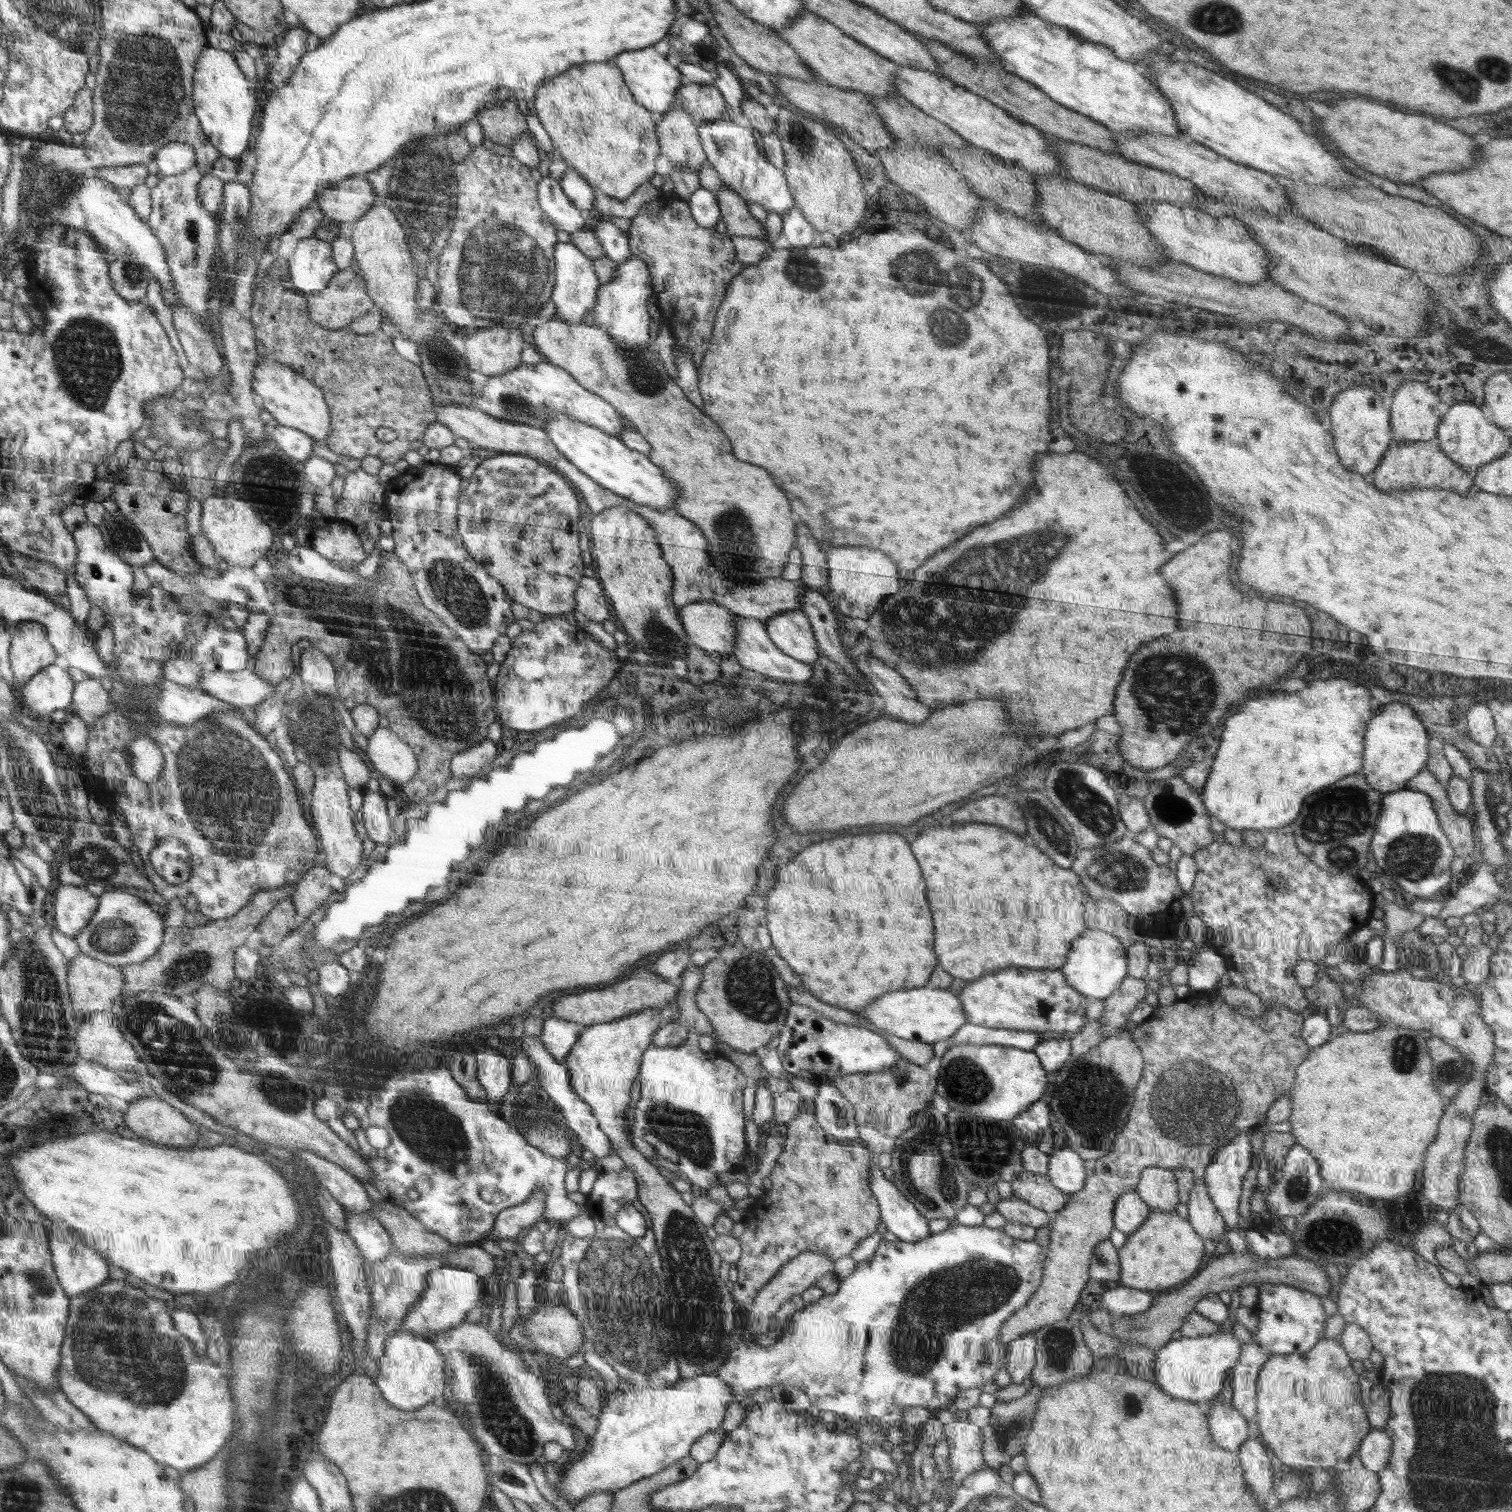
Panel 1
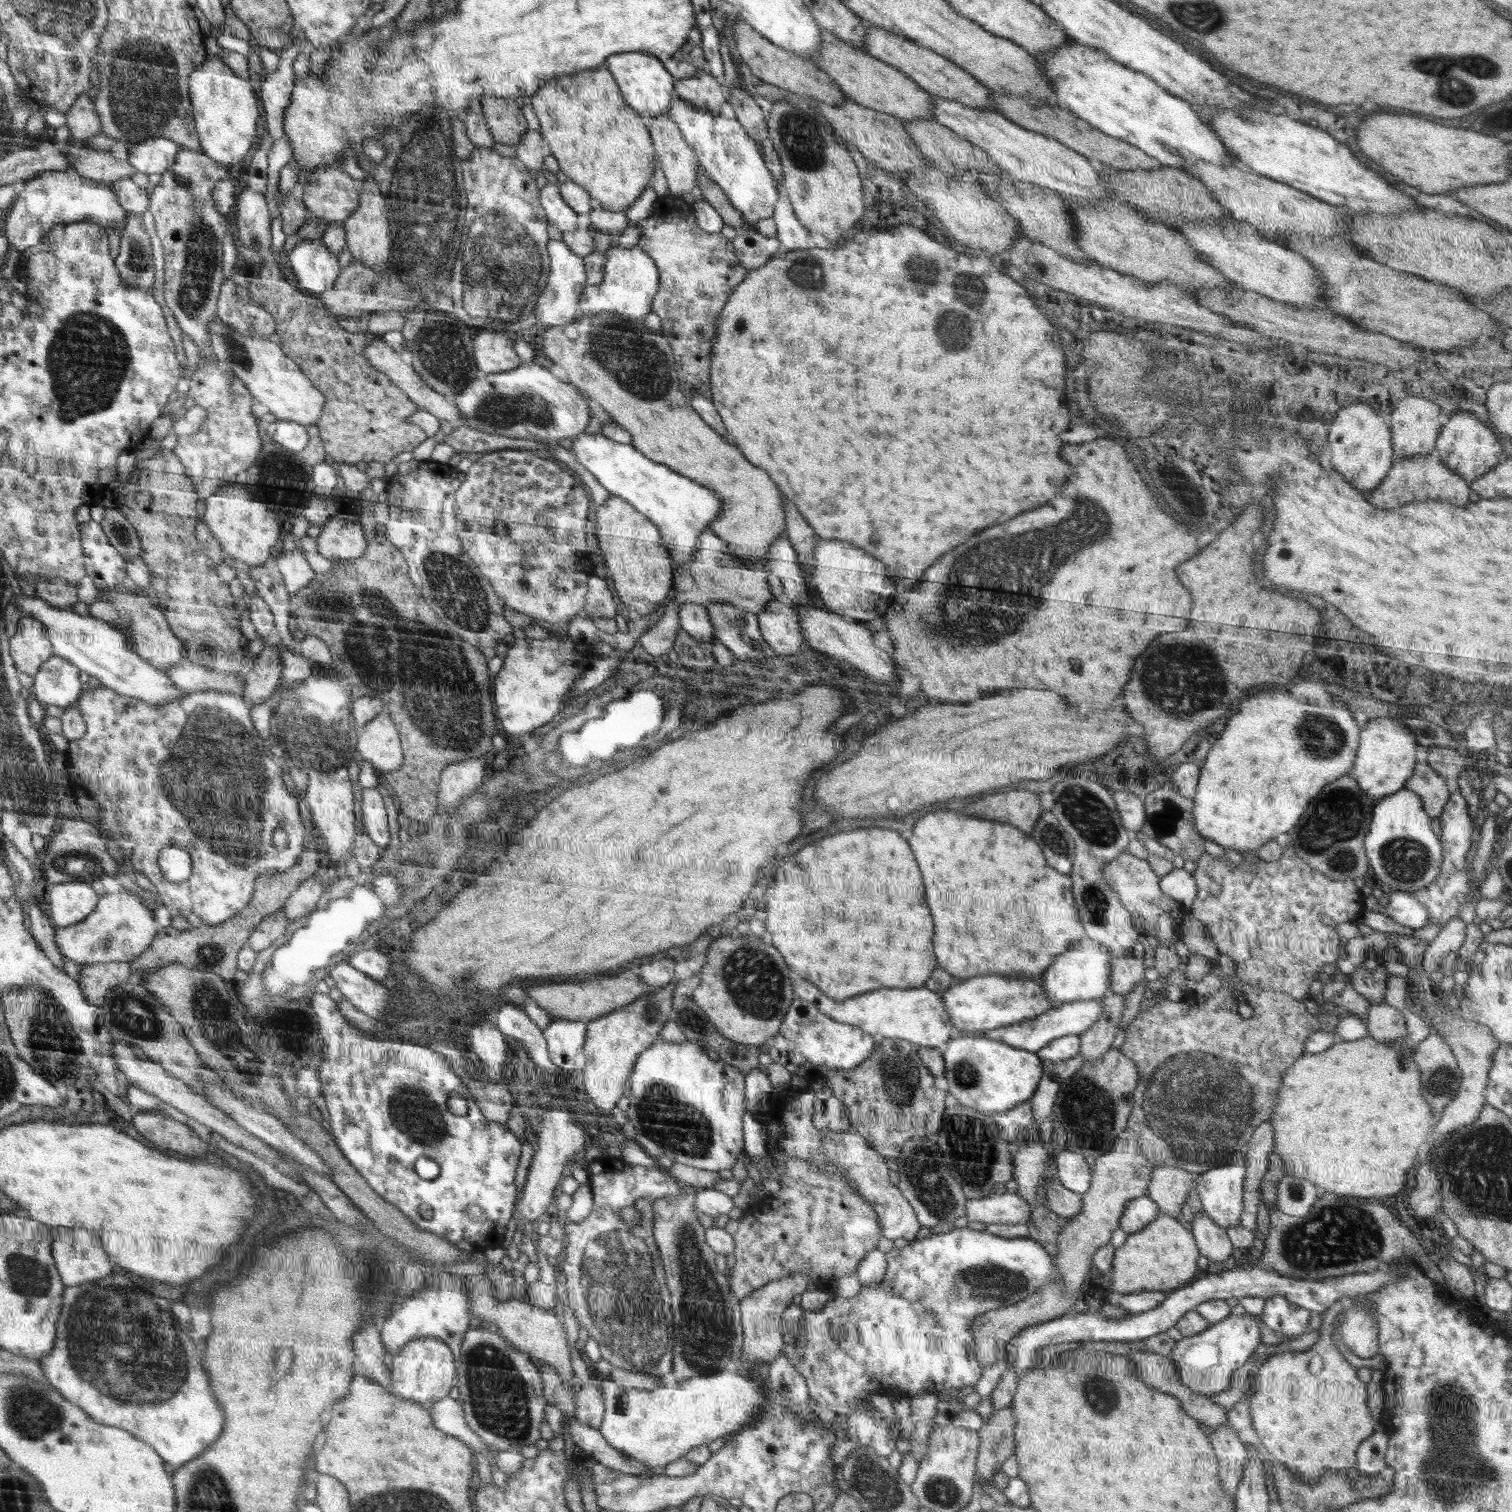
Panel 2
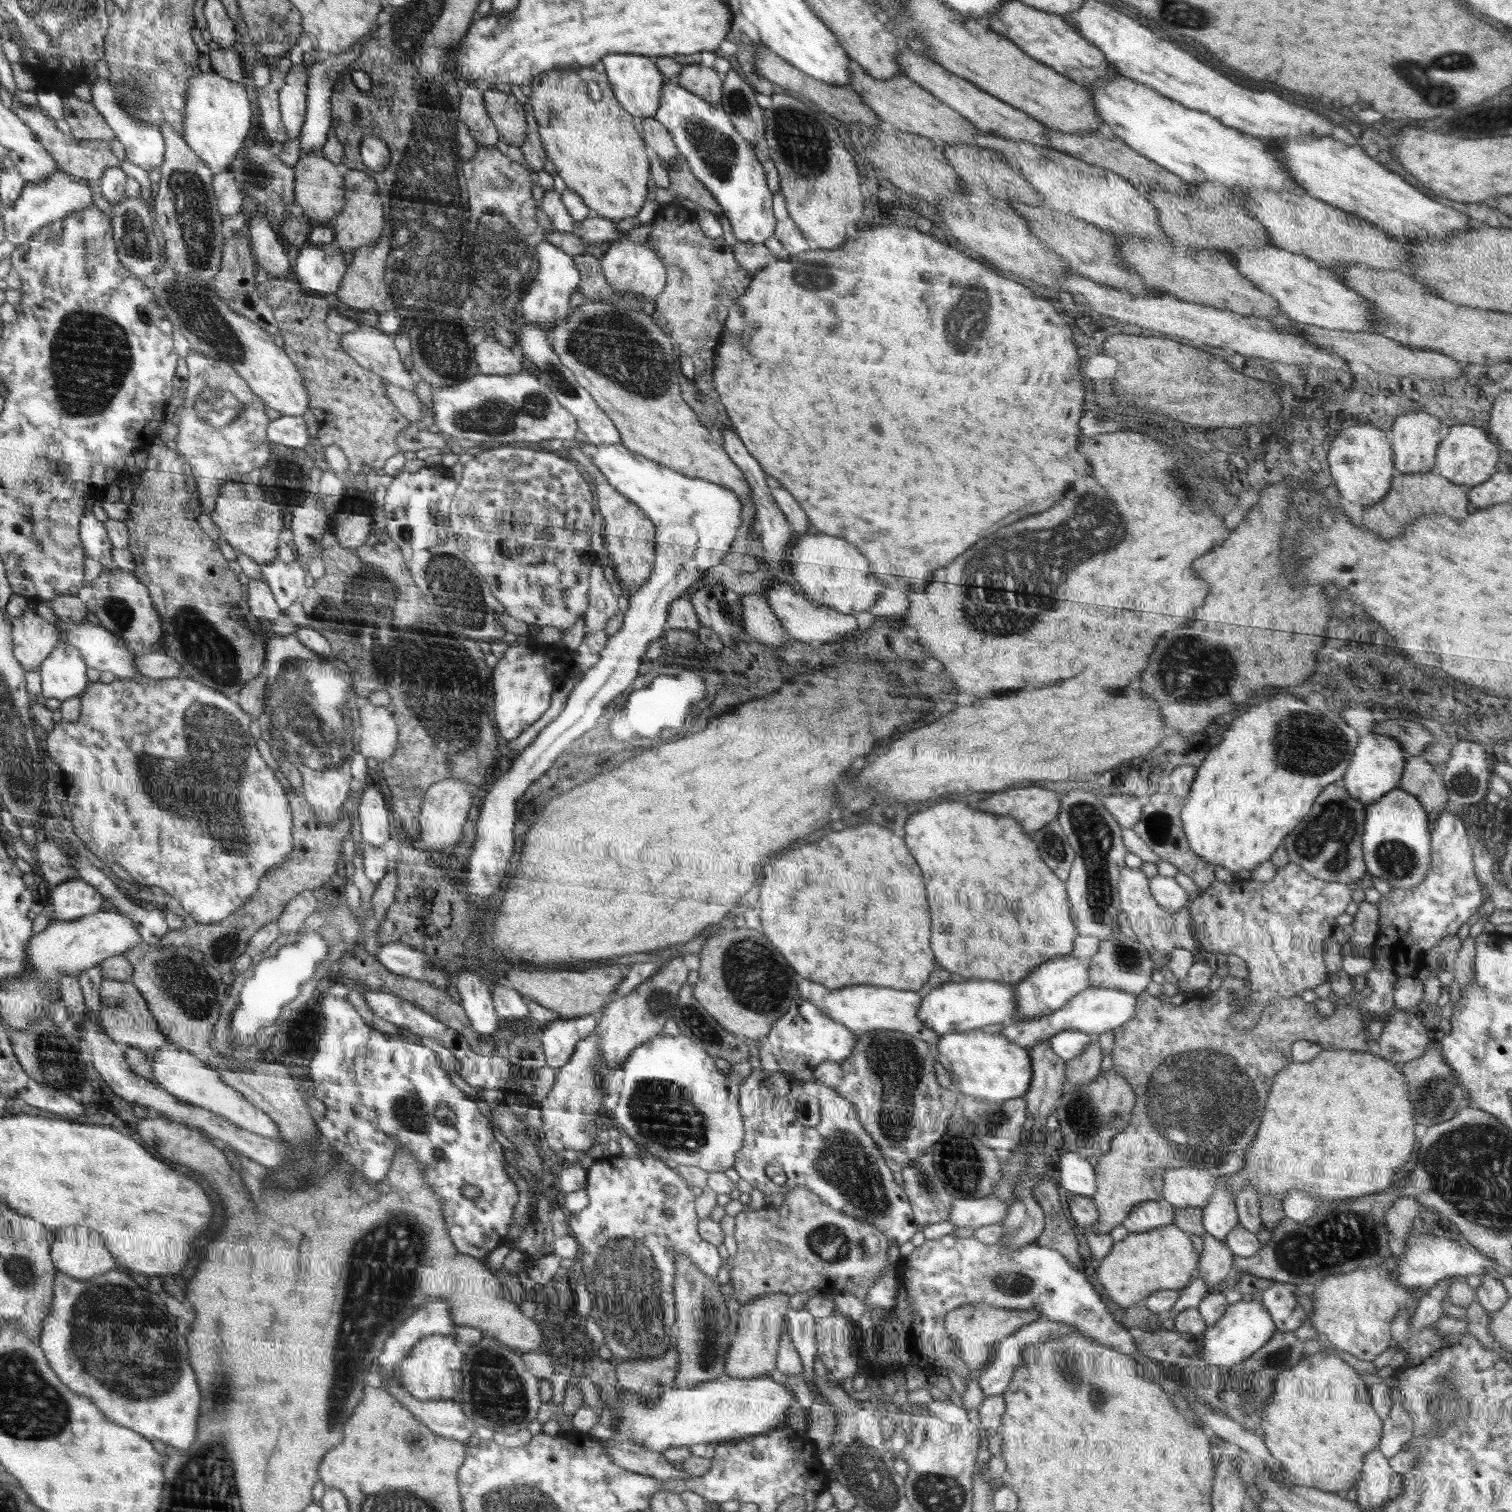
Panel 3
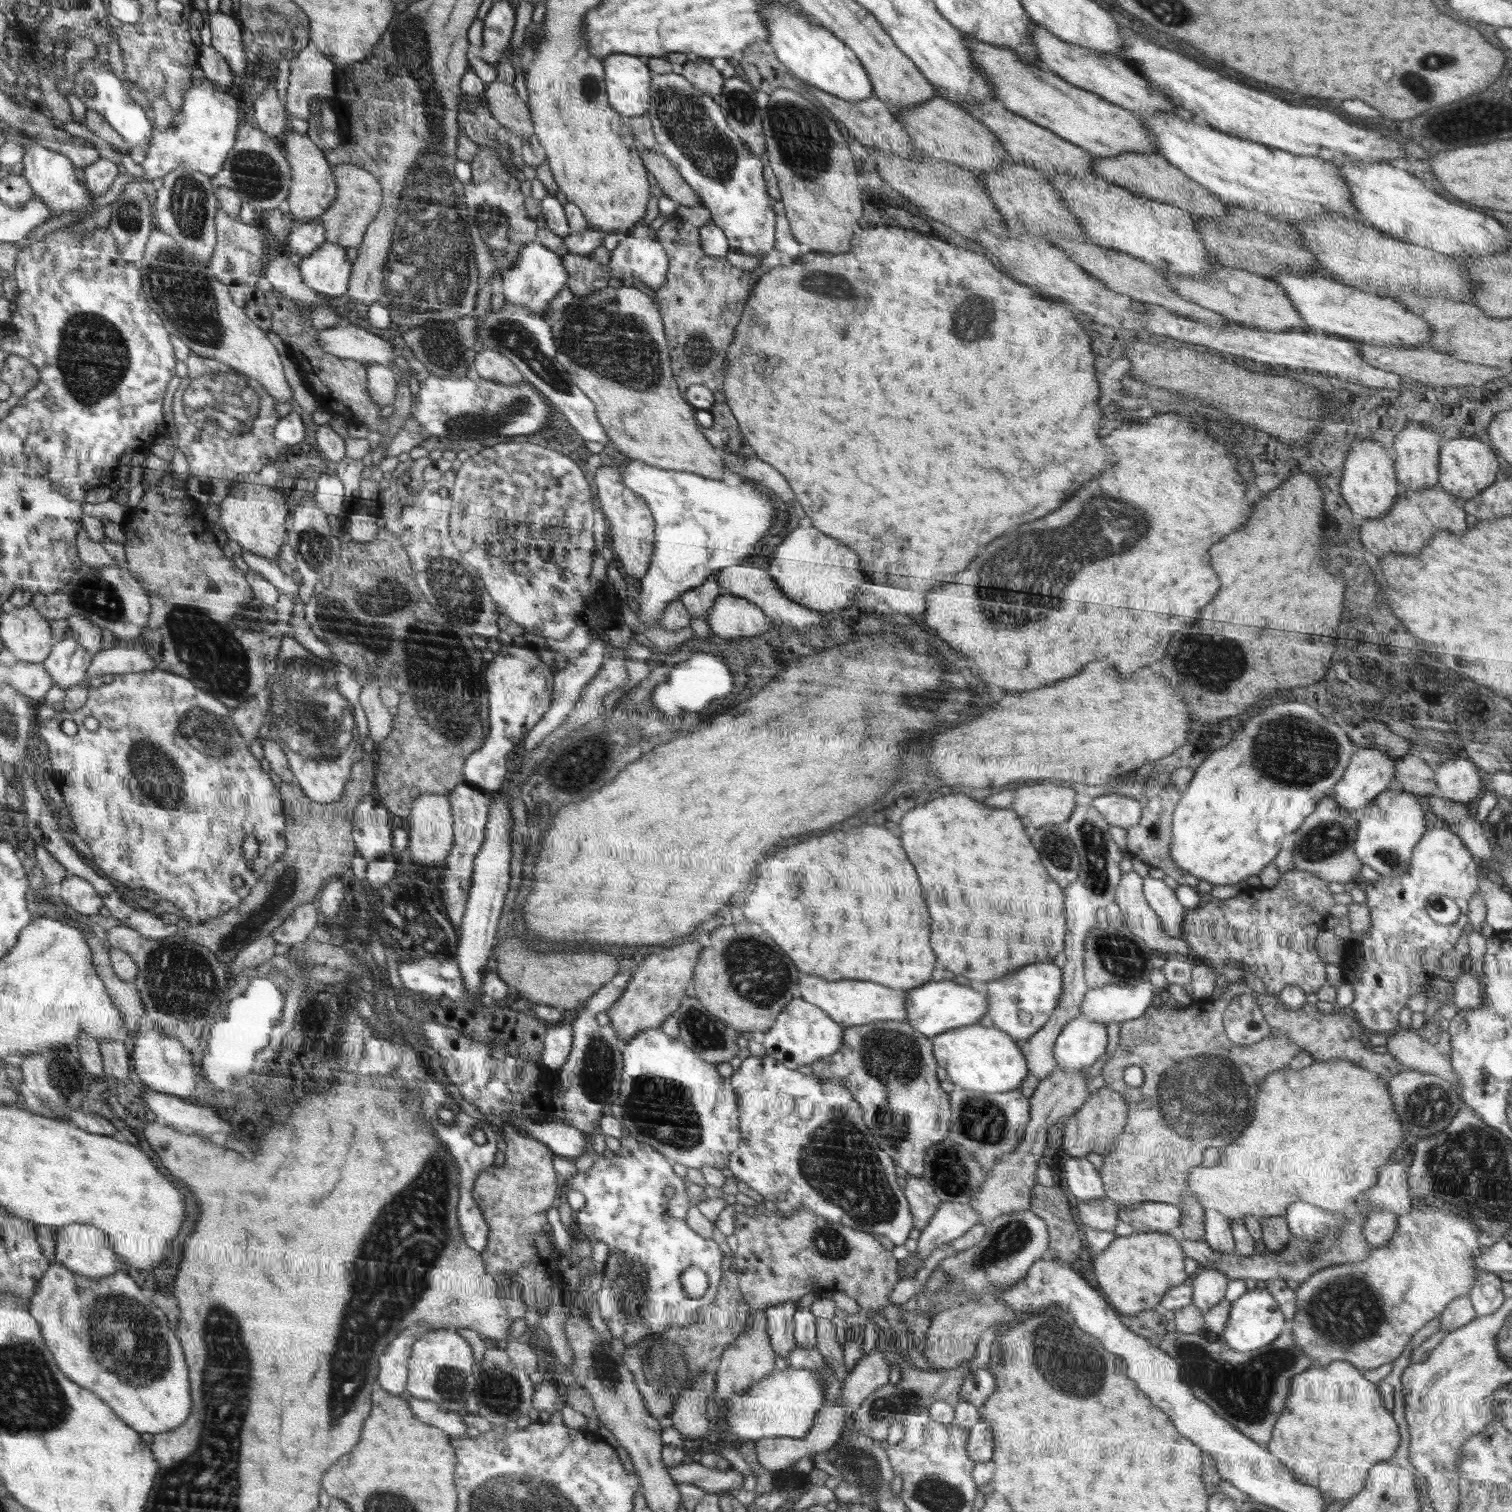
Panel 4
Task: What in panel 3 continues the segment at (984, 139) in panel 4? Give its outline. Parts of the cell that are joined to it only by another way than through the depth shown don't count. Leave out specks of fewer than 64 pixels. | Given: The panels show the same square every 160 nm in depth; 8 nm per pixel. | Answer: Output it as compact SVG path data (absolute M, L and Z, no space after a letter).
M852 60L849 66L848 84L867 104L866 106L872 108L883 124L896 130L918 134L931 140L938 147L948 145L949 142L955 142L956 145L959 142L967 142L968 145L976 143L973 140L978 129L975 125L923 87L912 82L905 74L897 74L894 79L888 79L888 81L878 81Z

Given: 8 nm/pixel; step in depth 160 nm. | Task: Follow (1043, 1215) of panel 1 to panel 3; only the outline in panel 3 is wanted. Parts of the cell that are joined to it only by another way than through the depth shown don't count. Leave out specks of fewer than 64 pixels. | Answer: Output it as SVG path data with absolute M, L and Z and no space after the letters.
M993 1195L954 1200L947 1220L957 1228L980 1228L1000 1223L1007 1215L1009 1206L1010 1203L1006 1204Z

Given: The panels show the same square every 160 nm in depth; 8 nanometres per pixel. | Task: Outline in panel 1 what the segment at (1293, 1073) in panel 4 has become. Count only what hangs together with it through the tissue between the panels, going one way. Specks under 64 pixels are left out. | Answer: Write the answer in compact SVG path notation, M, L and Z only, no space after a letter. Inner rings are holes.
M1379 1026L1377 1030L1368 1030L1366 1032L1346 1031L1342 1035L1332 1036L1331 1040L1317 1047L1315 1050L1309 1050L1307 1058L1302 1061L1295 1071L1295 1080L1293 1088L1290 1090L1292 1099L1292 1114L1288 1118L1290 1123L1290 1133L1295 1144L1304 1147L1315 1158L1318 1163L1318 1175L1322 1178L1325 1186L1338 1192L1362 1192L1368 1198L1384 1198L1392 1200L1396 1196L1402 1196L1408 1192L1417 1189L1416 1168L1423 1166L1424 1156L1427 1148L1432 1144L1432 1138L1438 1132L1440 1118L1444 1116L1446 1106L1449 1106L1447 1100L1440 1096L1434 1088L1432 1081L1432 1058L1428 1053L1428 1042L1422 1038L1418 1031L1400 1026ZM1150 1167L1141 1173L1136 1193L1152 1211L1176 1210L1179 1188L1172 1169Z

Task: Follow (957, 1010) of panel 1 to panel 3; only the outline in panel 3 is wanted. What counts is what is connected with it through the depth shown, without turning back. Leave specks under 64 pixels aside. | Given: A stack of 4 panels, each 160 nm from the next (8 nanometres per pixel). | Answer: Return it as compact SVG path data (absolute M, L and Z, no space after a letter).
M802 980L799 996L814 1003L825 1015L829 1015L836 1022L841 1022L846 1028L857 1033L890 1029L909 1034L912 1038L933 1045L941 1037L917 1017L923 997L914 990L896 990L883 986L846 986L840 990L826 990L822 984Z

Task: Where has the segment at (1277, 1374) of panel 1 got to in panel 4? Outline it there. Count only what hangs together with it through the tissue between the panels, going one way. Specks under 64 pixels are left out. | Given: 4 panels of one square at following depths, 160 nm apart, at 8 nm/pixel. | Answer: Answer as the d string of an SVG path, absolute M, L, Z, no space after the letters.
M1346 1361L1330 1362L1328 1366L1311 1366L1296 1374L1291 1380L1291 1393L1284 1406L1285 1416L1280 1416L1274 1425L1271 1439L1265 1444L1267 1449L1279 1458L1298 1481L1315 1486L1327 1502L1349 1501L1365 1485L1370 1470L1377 1462L1394 1461L1400 1432L1392 1417L1382 1403L1378 1385L1368 1381L1363 1371Z

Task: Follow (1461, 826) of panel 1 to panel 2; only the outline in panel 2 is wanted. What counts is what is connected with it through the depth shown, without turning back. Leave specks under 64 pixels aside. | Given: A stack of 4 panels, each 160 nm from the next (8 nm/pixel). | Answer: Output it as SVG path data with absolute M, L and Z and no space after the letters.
M1417 762L1412 776L1408 778L1404 789L1417 794L1423 802L1423 807L1431 818L1442 814L1445 803L1451 795L1451 787L1446 779L1440 776L1428 763Z

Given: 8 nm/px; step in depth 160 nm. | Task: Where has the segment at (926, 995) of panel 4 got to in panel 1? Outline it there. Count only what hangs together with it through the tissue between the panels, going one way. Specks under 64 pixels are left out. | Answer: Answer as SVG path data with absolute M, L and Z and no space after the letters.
M1030 969L1002 970L998 974L990 974L984 978L978 978L975 981L969 981L968 984L956 993L963 1006L964 1014L968 1023L980 1023L992 1028L1025 1030L1032 1032L1080 1032L1080 1028L1086 1024L1086 1007L1092 1001L1076 992L1064 978L1060 969Z

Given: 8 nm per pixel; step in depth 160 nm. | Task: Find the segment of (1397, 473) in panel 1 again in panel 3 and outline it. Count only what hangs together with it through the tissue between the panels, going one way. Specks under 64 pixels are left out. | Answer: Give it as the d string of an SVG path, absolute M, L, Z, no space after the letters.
M1435 469L1430 472L1413 472L1393 477L1390 490L1376 504L1366 506L1362 515L1362 524L1380 538L1394 538L1404 527L1412 524L1419 516L1447 514L1450 518L1466 518L1466 505L1469 502L1467 489L1450 482Z

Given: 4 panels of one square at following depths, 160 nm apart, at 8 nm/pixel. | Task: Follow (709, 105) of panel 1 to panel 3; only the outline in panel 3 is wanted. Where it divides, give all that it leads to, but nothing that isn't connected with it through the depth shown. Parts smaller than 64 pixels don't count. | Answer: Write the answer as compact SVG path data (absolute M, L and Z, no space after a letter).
M701 63L685 65L679 72L678 86L692 94L699 95L709 103L720 103L723 98L723 79L712 67L706 67Z

